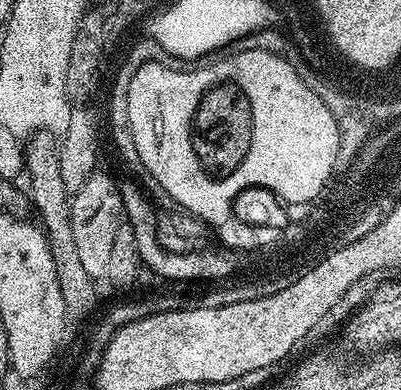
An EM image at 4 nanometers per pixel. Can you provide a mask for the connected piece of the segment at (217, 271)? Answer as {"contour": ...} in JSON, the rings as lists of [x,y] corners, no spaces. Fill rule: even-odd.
{"contour":[[[130,180],[119,181],[119,193],[122,196],[124,217],[127,224],[130,225],[134,235],[134,242],[137,243],[138,254],[141,265],[148,271],[148,269],[156,276],[174,282],[186,282],[192,280],[198,282],[200,280],[210,280],[212,278],[219,278],[220,280],[229,277],[231,274],[226,270],[226,264],[222,260],[216,260],[214,256],[210,256],[210,250],[207,253],[202,251],[192,251],[190,253],[174,253],[166,251],[157,240],[157,207],[155,203],[140,190],[139,186]]]}

